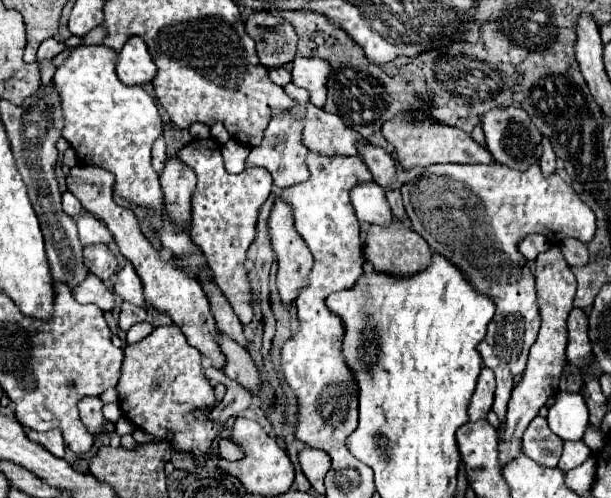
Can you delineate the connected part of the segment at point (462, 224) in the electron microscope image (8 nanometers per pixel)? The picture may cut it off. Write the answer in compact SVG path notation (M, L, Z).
M501 163L431 165L425 175L437 175L443 181L437 185L429 181L427 191L403 191L403 205L413 231L421 237L427 237L425 211L433 209L433 251L451 259L467 281L495 303L497 311L477 351L485 367L497 377L493 411L503 429L513 377L525 371L529 349L537 339L541 324L535 303L535 277L527 265L521 265L521 253L517 249L519 239L541 232L554 244L562 243L567 237L589 243L595 235L595 213L559 175L543 177L539 165L531 165L525 173L503 167Z

